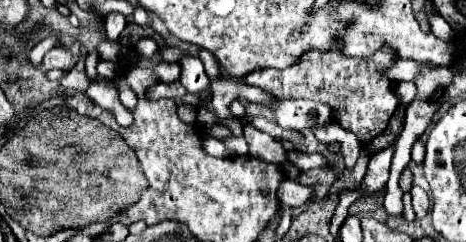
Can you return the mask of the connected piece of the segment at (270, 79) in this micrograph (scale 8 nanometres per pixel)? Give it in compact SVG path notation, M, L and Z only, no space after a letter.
M333 40L331 52L309 50L295 66L287 66L287 70L255 70L245 76L245 82L271 92L275 98L309 98L331 106L345 130L355 132L357 138L375 138L387 128L389 118L399 106L393 82L385 76L385 70L397 60L395 50L383 46L383 50L377 50L369 58L349 58L339 52L341 48L343 42Z

